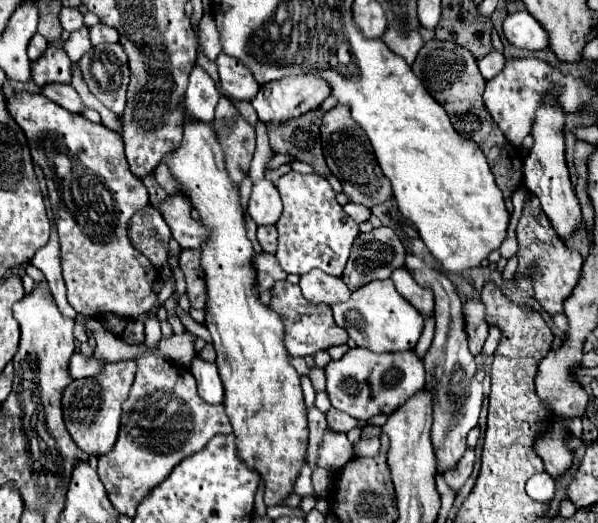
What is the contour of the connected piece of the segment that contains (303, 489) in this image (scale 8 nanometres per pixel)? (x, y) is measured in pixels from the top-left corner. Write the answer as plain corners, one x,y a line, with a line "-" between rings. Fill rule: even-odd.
307,460
303,462
303,466
301,466
301,474
299,474
299,478
295,480
295,488
293,488
293,492
295,494
299,494
299,496
312,495
316,499
318,495
313,492
313,486
311,486
311,466
307,464

